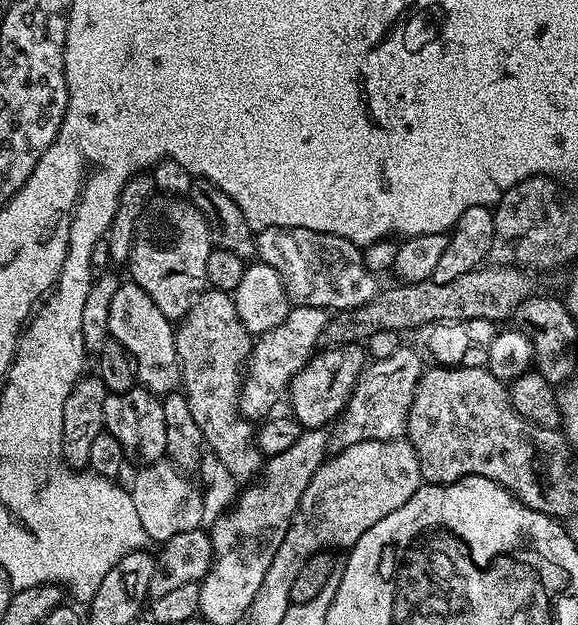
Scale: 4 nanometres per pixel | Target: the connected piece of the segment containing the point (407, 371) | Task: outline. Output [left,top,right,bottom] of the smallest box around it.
[335,344,423,448]

